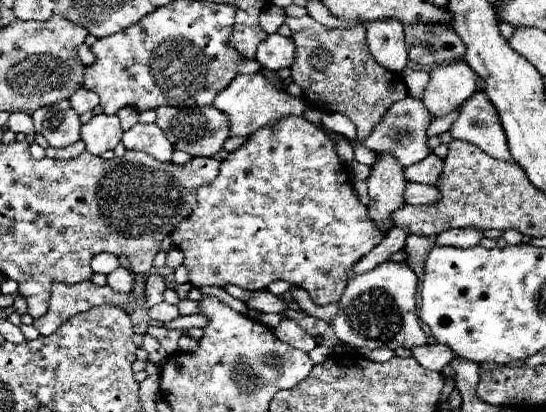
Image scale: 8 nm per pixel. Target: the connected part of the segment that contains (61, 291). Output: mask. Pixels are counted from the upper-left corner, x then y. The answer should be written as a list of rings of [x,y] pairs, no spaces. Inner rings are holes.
[[[84,281],[76,285],[54,283],[50,307],[44,317],[34,319],[34,327],[40,331],[40,335],[52,335],[66,319],[98,305],[116,305],[126,313],[132,313],[138,307],[132,293],[118,293],[108,285],[98,287],[92,281]]]

